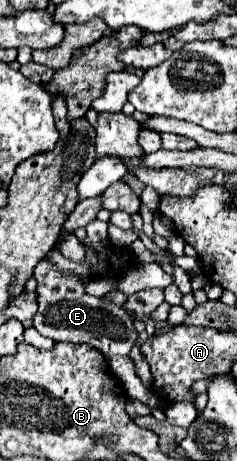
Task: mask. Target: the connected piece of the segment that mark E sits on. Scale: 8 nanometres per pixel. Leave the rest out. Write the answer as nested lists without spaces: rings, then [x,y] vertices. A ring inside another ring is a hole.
[[[42,259],[36,269],[34,269],[34,279],[38,283],[36,295],[38,295],[38,311],[34,315],[34,327],[40,331],[40,335],[50,337],[54,341],[70,341],[70,343],[88,343],[94,349],[98,349],[112,373],[118,377],[122,389],[142,401],[148,407],[160,407],[160,401],[142,385],[142,381],[136,377],[134,363],[130,361],[128,353],[134,347],[138,333],[134,329],[132,317],[118,305],[112,303],[102,303],[98,297],[90,297],[84,291],[82,281],[76,275],[62,275],[60,271],[56,273],[56,267],[48,259]]]

